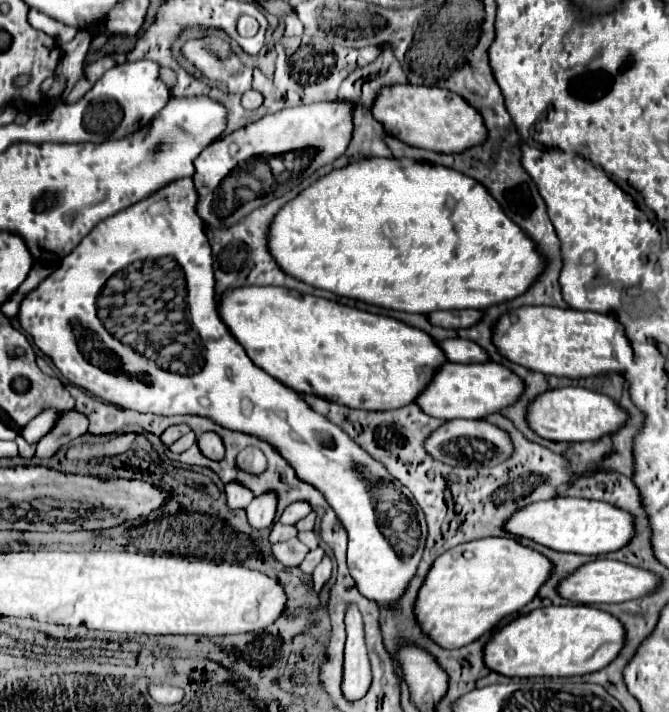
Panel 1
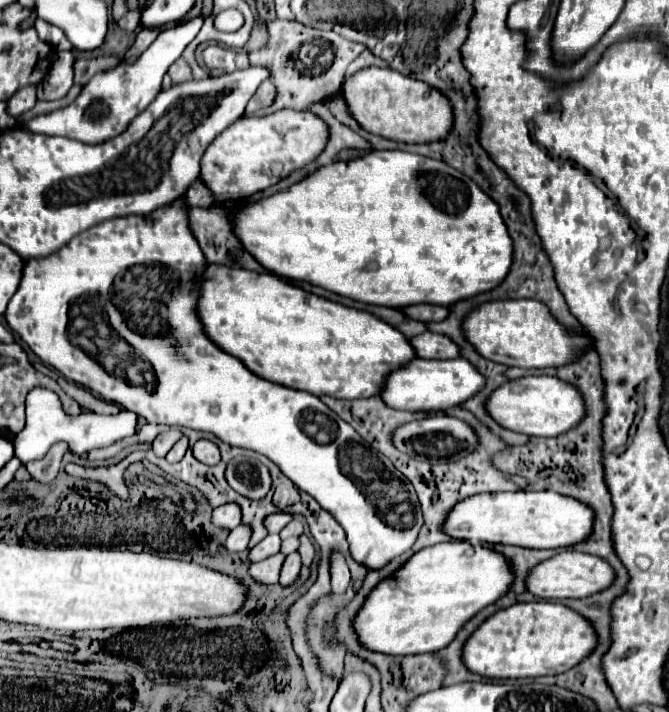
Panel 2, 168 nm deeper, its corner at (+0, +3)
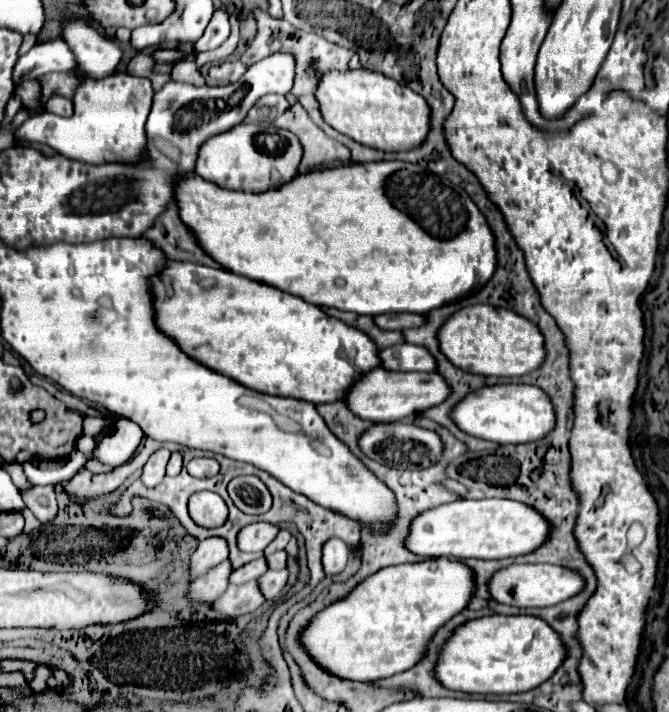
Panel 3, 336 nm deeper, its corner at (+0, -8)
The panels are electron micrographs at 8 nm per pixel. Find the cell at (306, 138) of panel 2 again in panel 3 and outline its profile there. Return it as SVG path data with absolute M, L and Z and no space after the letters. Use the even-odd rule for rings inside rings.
M240 123L234 129L208 139L200 147L196 161L196 175L224 189L262 193L292 181L298 175L298 165L302 161L302 155L304 155L302 143L292 131L268 127L268 149L266 149L266 129L260 125ZM274 173L280 173L280 179L274 181L276 177Z

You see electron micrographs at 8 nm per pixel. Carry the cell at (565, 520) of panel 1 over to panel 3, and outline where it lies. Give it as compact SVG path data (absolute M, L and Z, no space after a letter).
M460 499L418 515L412 521L406 547L422 557L506 559L536 551L540 543L546 543L546 537L548 523L544 523L544 515L524 503L512 499Z

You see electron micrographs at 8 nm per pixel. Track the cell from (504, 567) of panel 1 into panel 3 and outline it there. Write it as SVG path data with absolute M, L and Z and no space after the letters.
M446 557L384 567L362 581L346 599L320 611L302 633L308 653L332 675L378 681L412 669L426 655L436 631L462 613L476 591L474 571Z

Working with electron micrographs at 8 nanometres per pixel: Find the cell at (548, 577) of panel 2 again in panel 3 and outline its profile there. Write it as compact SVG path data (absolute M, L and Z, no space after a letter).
M510 565L500 569L490 581L490 595L494 601L514 605L514 607L552 607L578 595L586 587L584 579L576 575L576 571L568 571L568 567L556 565Z

